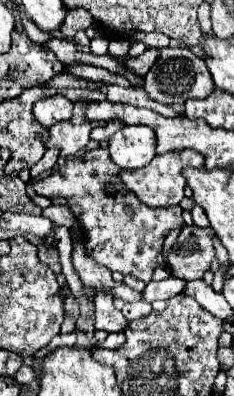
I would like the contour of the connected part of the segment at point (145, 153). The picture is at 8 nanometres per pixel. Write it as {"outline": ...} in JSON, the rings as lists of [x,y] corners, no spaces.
{"outline":[[[145,125],[123,127],[109,137],[109,155],[119,169],[135,171],[145,167],[155,157],[153,129]]]}

